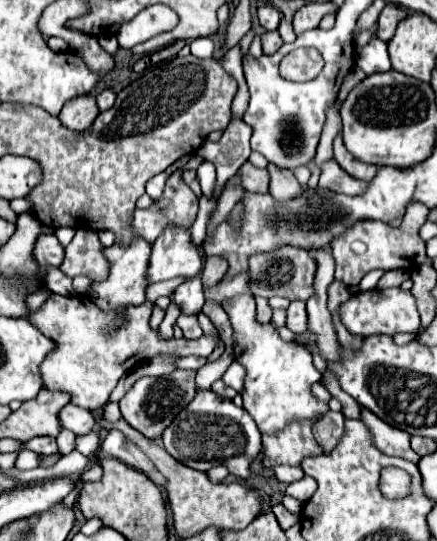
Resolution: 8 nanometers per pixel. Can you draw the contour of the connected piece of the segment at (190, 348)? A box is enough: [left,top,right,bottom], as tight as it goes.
[28,293,216,411]

